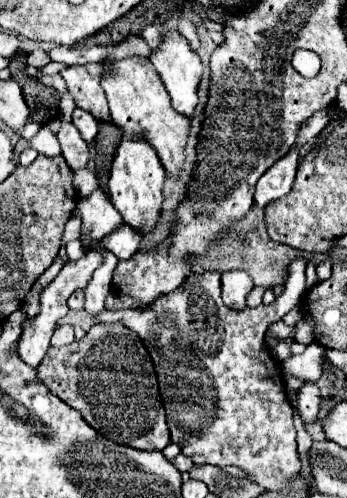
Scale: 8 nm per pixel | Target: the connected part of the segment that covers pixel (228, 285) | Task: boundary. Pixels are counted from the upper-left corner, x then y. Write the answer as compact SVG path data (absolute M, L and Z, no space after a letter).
M244 270L222 272L222 300L226 306L242 310L246 306L246 296L254 288L252 278Z

